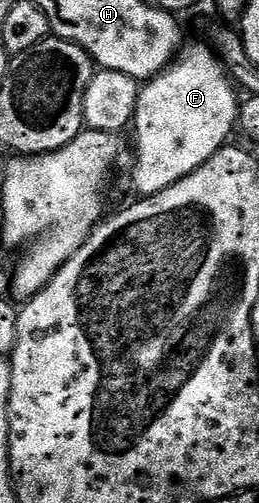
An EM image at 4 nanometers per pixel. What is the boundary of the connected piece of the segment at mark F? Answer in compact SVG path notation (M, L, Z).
M205 41L188 43L165 70L148 80L137 93L131 124L133 151L137 154L133 187L141 197L159 193L195 173L230 142L229 134L239 123L238 92L217 52Z

